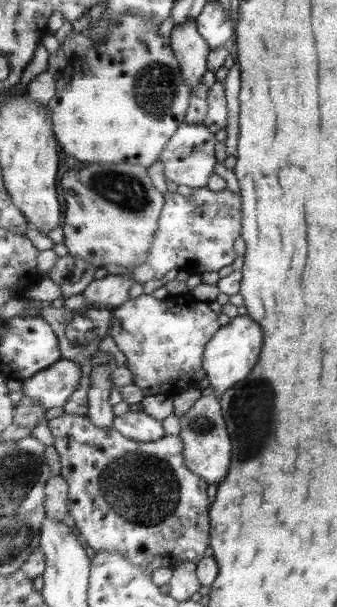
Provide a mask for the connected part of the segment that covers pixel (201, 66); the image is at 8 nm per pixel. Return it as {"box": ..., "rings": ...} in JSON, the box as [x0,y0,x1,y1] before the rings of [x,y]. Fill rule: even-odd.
{"box":[171,21,211,88],"rings":[[[199,21],[188,22],[179,28],[175,28],[171,34],[176,56],[180,59],[184,78],[192,88],[200,86],[208,67],[211,57],[211,44],[200,33]]]}

